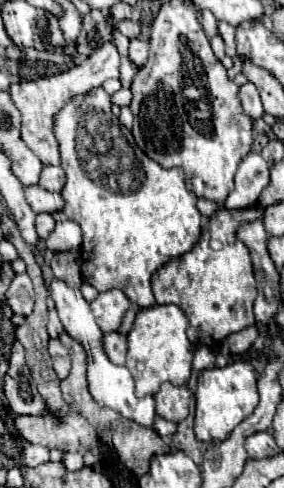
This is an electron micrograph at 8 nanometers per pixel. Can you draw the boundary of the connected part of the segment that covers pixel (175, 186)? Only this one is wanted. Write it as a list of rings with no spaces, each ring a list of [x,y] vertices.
[[[98,87],[86,95],[70,97],[54,117],[54,135],[58,139],[62,167],[66,171],[66,185],[62,189],[62,211],[68,219],[80,223],[84,233],[84,281],[94,285],[100,293],[120,287],[130,301],[138,303],[138,307],[152,307],[156,305],[154,293],[150,289],[152,275],[170,259],[176,259],[194,247],[200,237],[202,215],[196,209],[196,195],[186,187],[184,171],[180,167],[162,169],[156,161],[142,153],[136,147],[132,133],[124,131],[122,135],[122,123],[116,117],[112,121],[110,107],[110,95],[102,87]]]

